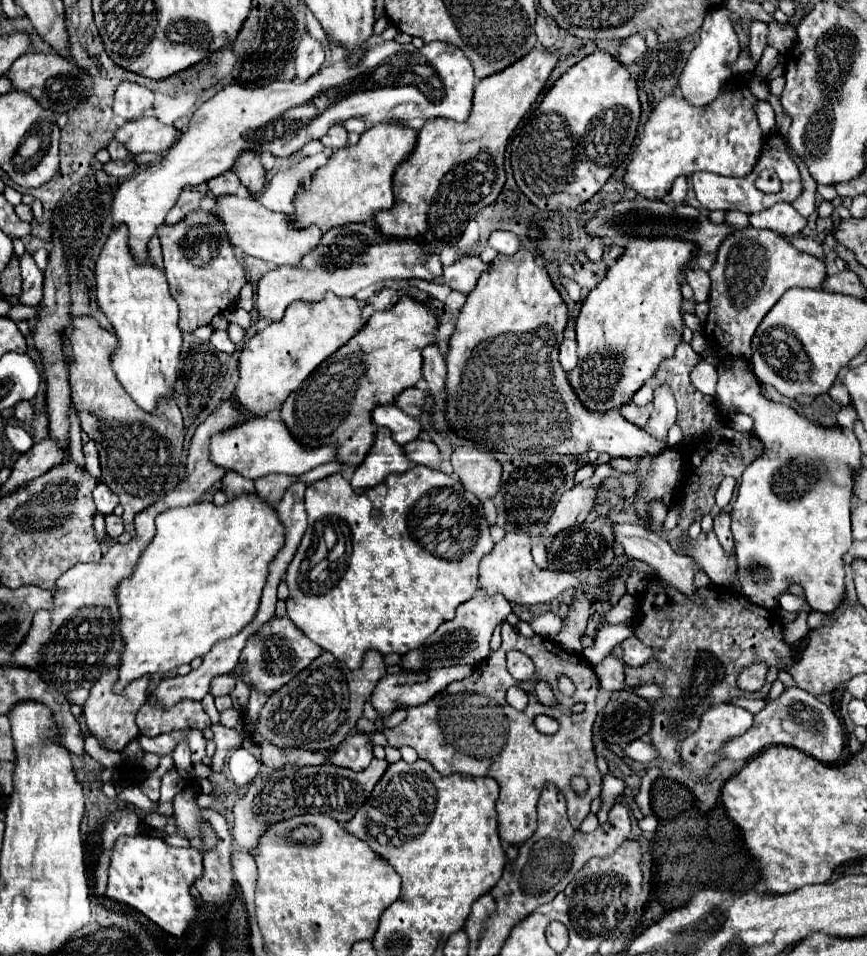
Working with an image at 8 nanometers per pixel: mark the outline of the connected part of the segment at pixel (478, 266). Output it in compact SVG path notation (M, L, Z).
M460 257L450 267L444 267L444 283L460 293L470 293L480 279L484 271L488 271L488 263L484 263L480 257Z

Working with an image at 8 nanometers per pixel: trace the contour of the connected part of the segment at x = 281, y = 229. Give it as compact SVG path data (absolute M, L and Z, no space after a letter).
M218 195L216 207L210 209L210 213L224 225L224 231L234 247L240 247L244 255L264 259L272 265L294 265L298 259L302 259L304 251L310 251L318 245L318 239L322 237L320 229L310 225L306 229L296 229L290 223L288 215L276 213L266 209L256 199L242 199L238 195Z

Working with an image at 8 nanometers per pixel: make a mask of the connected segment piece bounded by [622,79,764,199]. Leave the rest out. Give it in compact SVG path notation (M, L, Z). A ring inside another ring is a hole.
M732 79L722 89L722 95L718 95L718 99L710 103L710 107L690 107L686 99L668 95L666 99L662 99L662 103L658 103L652 109L644 125L640 145L636 147L636 153L630 165L626 167L626 175L622 181L646 199L664 199L670 193L672 183L678 175L692 175L696 171L708 171L708 173L716 173L724 177L746 177L754 169L754 163L758 161L758 155L762 151L762 139L764 139L756 113L752 109L754 103L756 103L756 97L748 91L746 83L736 81L736 79Z

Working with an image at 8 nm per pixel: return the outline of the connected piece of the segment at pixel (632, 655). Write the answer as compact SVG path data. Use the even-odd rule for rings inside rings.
M630 637L622 643L622 661L628 665L628 667L642 667L646 665L650 659L654 659L654 651L652 647L644 645L638 637Z

